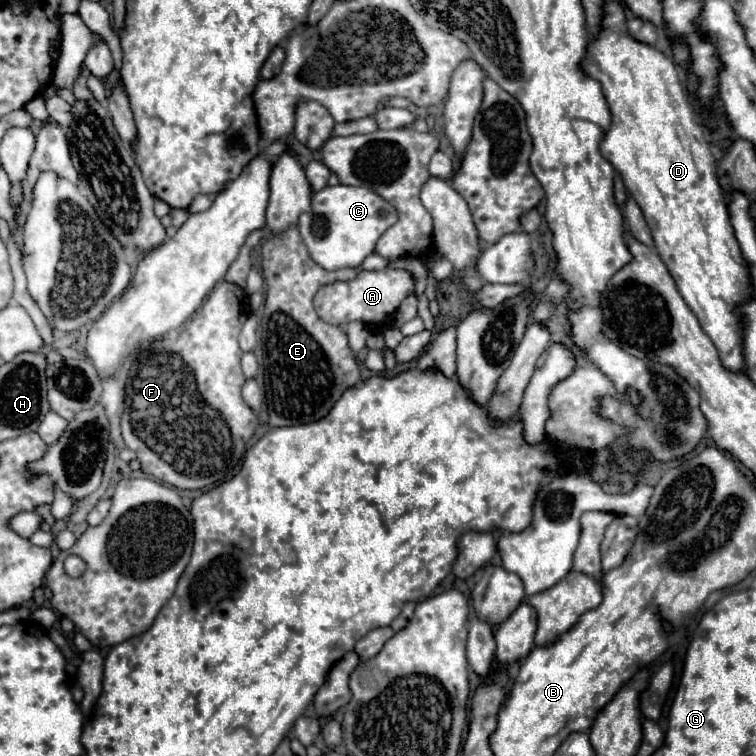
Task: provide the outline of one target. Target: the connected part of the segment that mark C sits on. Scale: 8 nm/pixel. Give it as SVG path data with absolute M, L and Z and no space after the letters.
M335 184L335 186L325 186L323 190L317 190L311 198L311 210L303 212L299 216L299 234L303 238L303 242L309 248L311 258L325 270L339 270L339 268L347 268L353 266L357 268L369 254L373 254L375 244L379 240L379 236L391 228L391 224L395 224L397 220L397 212L395 206L387 204L387 200L383 200L377 192L371 192L369 188L355 188L355 186L347 186L347 184Z

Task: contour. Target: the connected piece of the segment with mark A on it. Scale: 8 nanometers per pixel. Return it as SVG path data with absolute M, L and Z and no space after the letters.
M383 268L379 272L361 270L355 280L321 286L313 298L313 304L319 318L335 326L345 326L347 322L353 322L353 320L361 320L367 326L379 326L379 324L387 326L391 324L399 304L413 292L415 292L413 274L403 268Z

